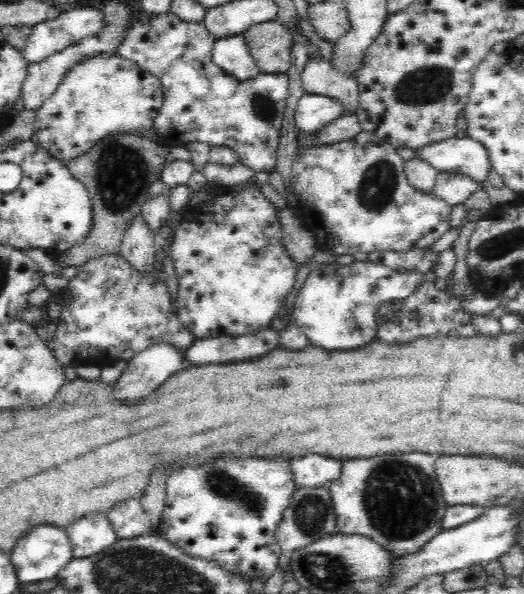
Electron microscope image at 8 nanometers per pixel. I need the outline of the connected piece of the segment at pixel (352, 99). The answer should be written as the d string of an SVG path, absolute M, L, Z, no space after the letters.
M309 58L301 74L302 87L311 94L327 95L344 106L344 116L356 114L360 103L358 82L323 58Z

